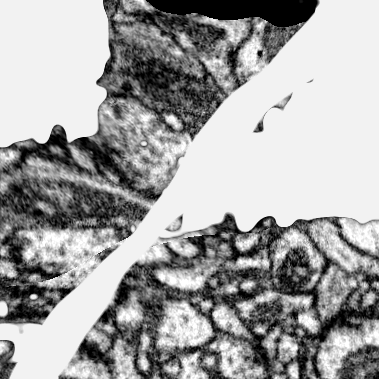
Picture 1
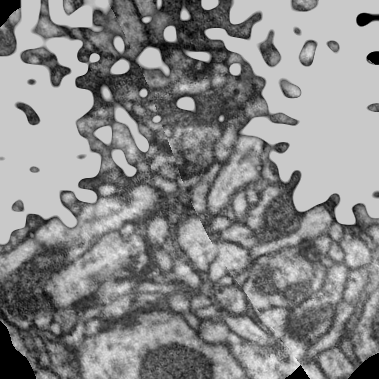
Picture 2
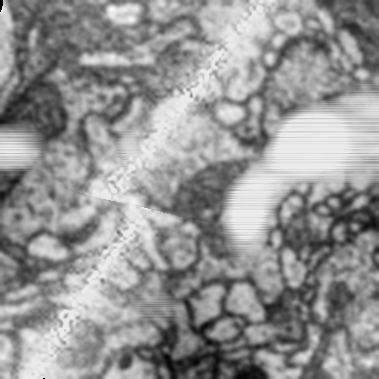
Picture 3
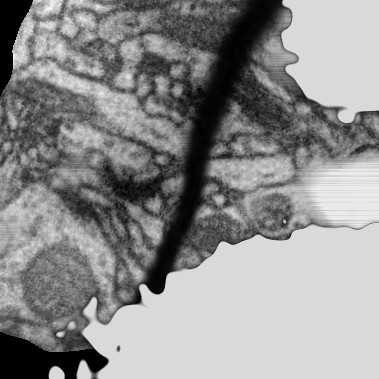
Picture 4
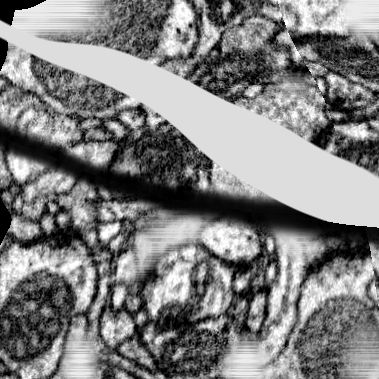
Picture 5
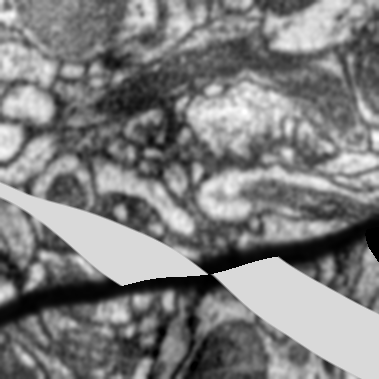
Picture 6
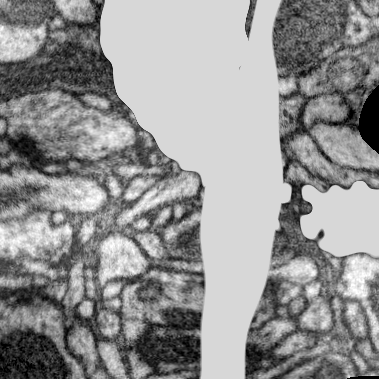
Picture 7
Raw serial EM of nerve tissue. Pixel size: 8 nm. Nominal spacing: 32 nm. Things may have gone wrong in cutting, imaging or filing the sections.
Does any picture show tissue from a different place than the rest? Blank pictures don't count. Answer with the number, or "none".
3

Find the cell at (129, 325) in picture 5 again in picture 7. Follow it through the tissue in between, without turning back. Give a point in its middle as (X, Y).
(316, 319)

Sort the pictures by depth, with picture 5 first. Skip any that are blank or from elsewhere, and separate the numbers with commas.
5, 1, 6, 7, 2, 4

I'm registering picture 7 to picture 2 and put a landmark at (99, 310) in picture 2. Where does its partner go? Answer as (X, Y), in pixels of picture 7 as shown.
(4, 274)

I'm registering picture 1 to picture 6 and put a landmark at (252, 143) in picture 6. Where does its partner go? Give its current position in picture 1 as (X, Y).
(131, 168)

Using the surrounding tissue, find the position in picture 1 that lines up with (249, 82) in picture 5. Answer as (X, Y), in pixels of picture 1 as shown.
(176, 112)

